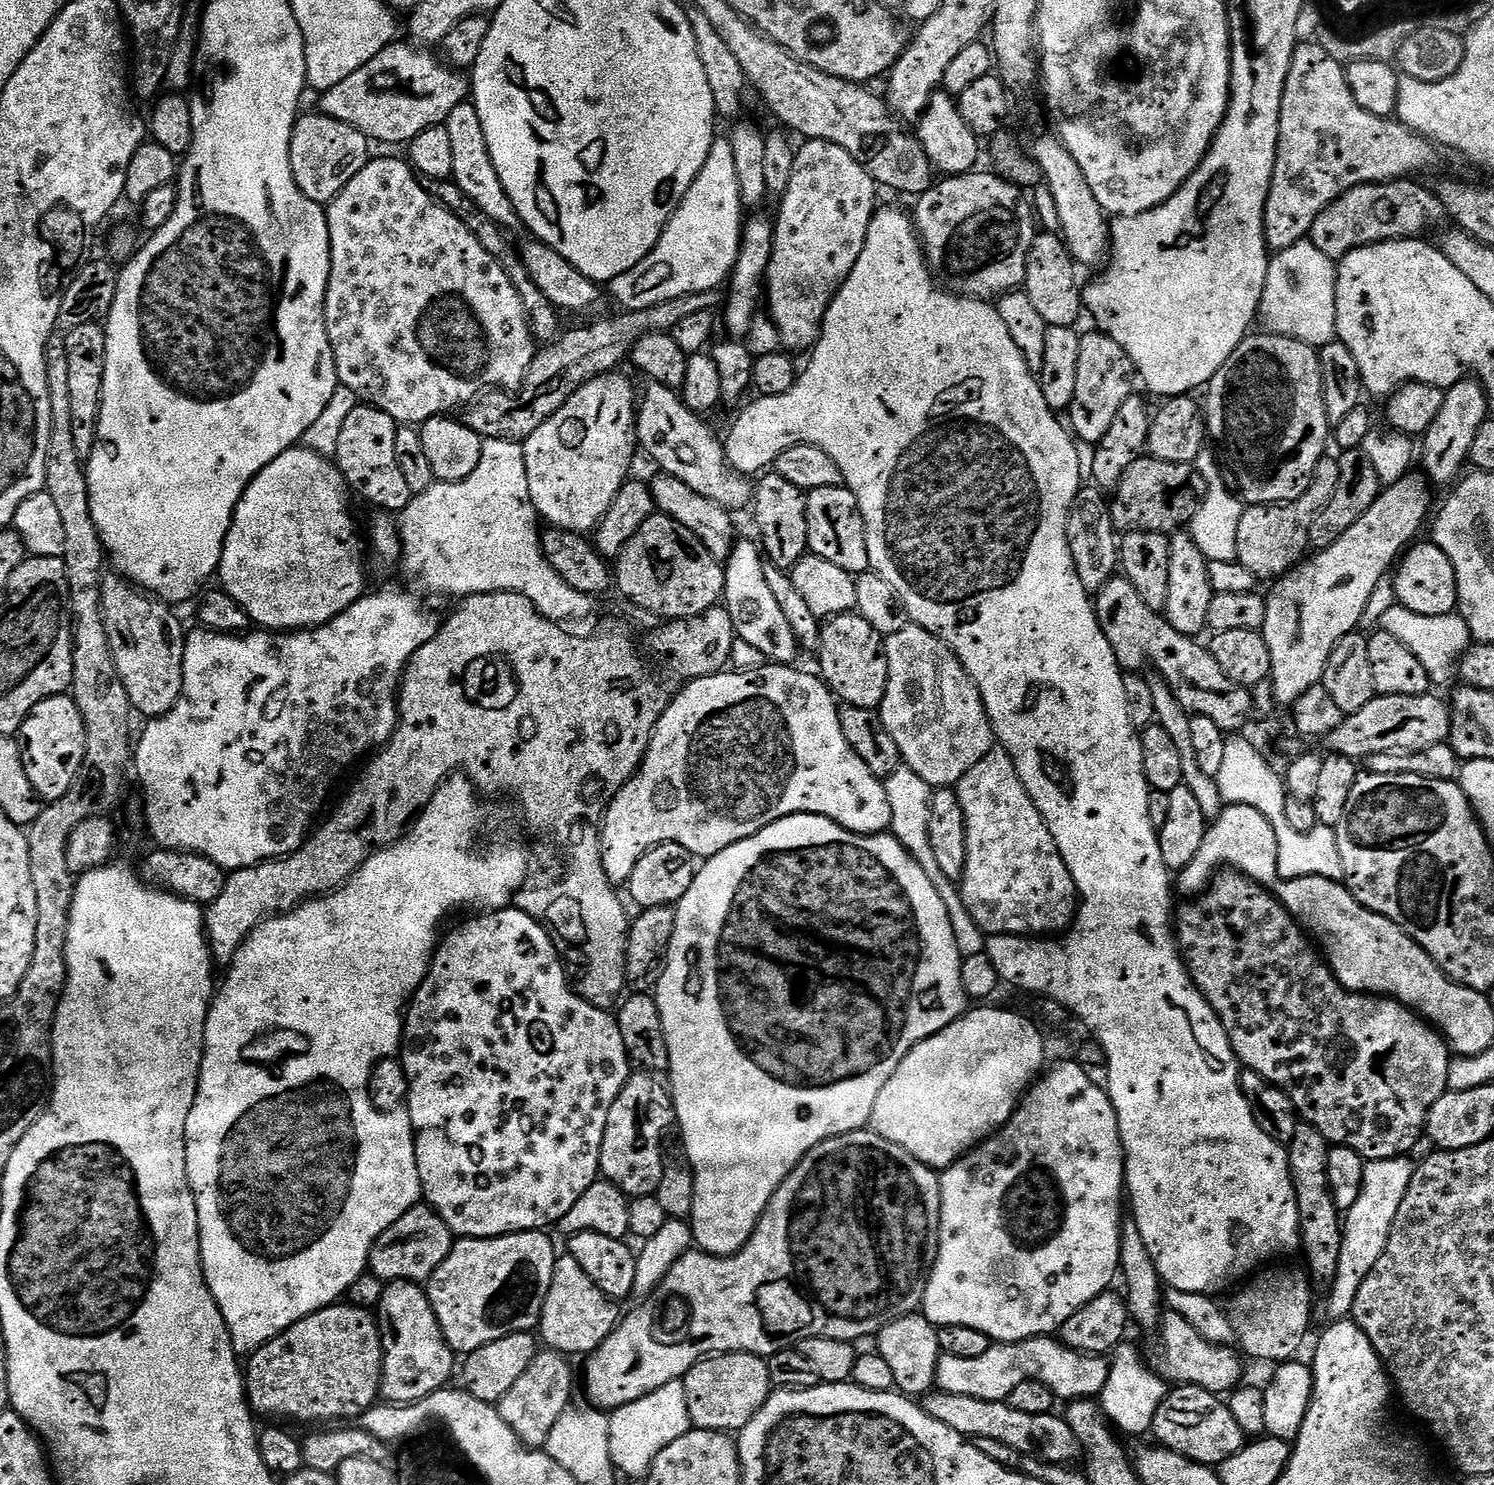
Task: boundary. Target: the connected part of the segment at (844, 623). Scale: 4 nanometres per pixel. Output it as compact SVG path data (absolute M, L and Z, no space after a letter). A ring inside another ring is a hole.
M855 611L844 612L841 616L829 616L823 621L818 649L818 672L837 701L879 709L888 681L888 659L884 641L885 637Z

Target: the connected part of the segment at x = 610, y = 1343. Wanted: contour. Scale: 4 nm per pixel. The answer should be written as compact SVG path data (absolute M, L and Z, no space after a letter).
M861 1130L842 1134L814 1146L798 1162L798 1166L778 1186L770 1198L766 1210L760 1215L760 1221L750 1234L750 1238L733 1256L711 1256L709 1252L690 1250L670 1266L666 1278L632 1313L625 1315L616 1325L616 1329L587 1357L588 1365L584 1368L584 1392L588 1395L587 1403L597 1410L613 1410L636 1402L644 1395L675 1380L683 1381L685 1374L706 1356L722 1352L745 1352L765 1358L776 1352L791 1349L806 1338L821 1336L835 1340L861 1342L869 1336L875 1337L890 1322L903 1316L911 1316L923 1305L924 1291L932 1273L932 1267L938 1254L940 1241L940 1176L927 1168L918 1158L914 1158L902 1146L882 1138L874 1130Z

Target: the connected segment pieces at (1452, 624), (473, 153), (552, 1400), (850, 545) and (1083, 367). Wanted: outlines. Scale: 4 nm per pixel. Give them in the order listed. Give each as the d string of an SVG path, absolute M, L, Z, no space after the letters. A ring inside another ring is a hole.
M1393 604L1383 612L1379 627L1381 631L1393 634L1407 646L1422 666L1425 666L1432 684L1438 688L1451 680L1461 656L1472 644L1468 623L1456 612L1450 615L1420 615L1399 604Z
M465 102L454 106L450 110L447 120L444 121L446 130L450 134L450 151L454 154L454 170L452 180L470 198L486 218L490 218L495 224L499 224L505 230L521 227L520 216L514 210L502 182L492 165L490 150L486 146L486 134L482 134L482 122L478 122L478 110L476 105Z
M551 1350L537 1351L534 1362L526 1366L526 1374L510 1386L510 1390L499 1402L500 1417L522 1443L529 1448L543 1449L546 1438L550 1438L550 1430L554 1430L554 1422L562 1418L562 1414L570 1406L568 1400L572 1396L572 1368L569 1357L563 1352Z
M846 487L819 488L807 493L808 552L853 574L869 571L868 551L864 541L864 519L854 494Z
M1099 330L1091 331L1085 331L1080 337L1078 383L1070 409L1070 428L1077 441L1085 440L1089 446L1095 446L1102 438L1106 438L1106 430L1110 430L1118 410L1122 410L1122 402L1133 395L1134 369L1132 359L1126 350L1122 350L1122 346L1118 346L1118 342L1114 342L1114 338Z

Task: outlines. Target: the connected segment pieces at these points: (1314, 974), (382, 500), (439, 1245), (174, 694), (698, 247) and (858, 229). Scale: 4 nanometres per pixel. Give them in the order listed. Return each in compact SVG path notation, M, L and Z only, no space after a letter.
M1221 871L1208 885L1206 891L1184 902L1181 908L1179 905L1174 916L1174 931L1180 945L1180 955L1184 957L1184 964L1188 967L1188 977L1194 982L1196 989L1204 995L1206 1002L1210 1002L1214 1014L1218 1014L1226 1034L1232 1040L1232 1049L1237 1061L1247 1071L1262 1074L1266 1082L1278 1086L1278 1090L1285 1092L1290 1102L1294 1102L1297 1117L1303 1123L1319 1130L1328 1139L1329 1145L1354 1150L1364 1157L1365 1161L1394 1159L1411 1153L1411 1148L1419 1142L1420 1136L1422 1140L1425 1135L1430 1106L1434 1106L1434 1102L1438 1102L1438 1098L1442 1098L1442 1094L1449 1091L1448 1075L1454 1062L1448 1041L1423 1016L1416 1015L1406 1005L1396 1000L1389 1000L1387 996L1346 990L1328 967L1327 960L1310 943L1309 937L1298 921L1284 909L1282 902L1261 884L1254 882L1249 876L1243 876L1240 872Z
M357 406L346 414L342 434L338 438L338 450L334 463L344 475L349 489L374 507L388 514L399 512L412 501L414 493L406 486L402 470L398 470L398 457L394 454L394 434L398 425L382 410L371 406Z
M427 1203L415 1204L390 1230L386 1230L376 1240L372 1248L372 1253L368 1259L368 1268L371 1275L378 1277L385 1282L393 1280L415 1280L417 1282L427 1282L446 1262L454 1243L454 1233L446 1222L442 1222L440 1215L433 1208L429 1208Z
M119 574L105 575L100 589L106 638L133 709L144 718L165 716L184 689L186 628L163 600L153 598Z
M717 138L712 141L712 149L698 178L694 178L690 190L686 190L672 212L654 250L650 250L634 270L611 280L612 296L621 304L619 307L637 312L682 294L719 289L719 284L729 279L736 264L742 235L740 212L742 205L731 142L728 138Z
M804 140L801 145L796 148L790 186L779 197L780 213L774 216L772 257L766 273L768 308L772 311L772 320L776 323L781 342L789 349L784 348L792 354L807 353L816 347L826 310L850 270L854 270L858 254L862 254L866 246L866 230L870 230L872 216L878 207L878 186L870 178L868 169L846 154L842 146L834 146L834 142L825 140Z

